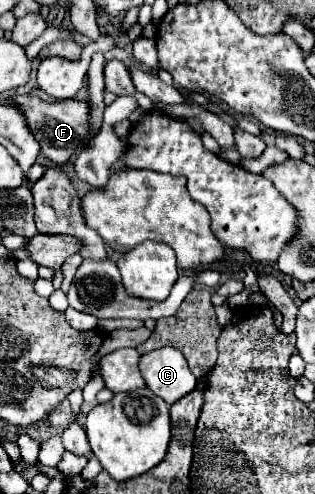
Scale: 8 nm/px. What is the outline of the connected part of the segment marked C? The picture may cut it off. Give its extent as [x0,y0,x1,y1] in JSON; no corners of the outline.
[140,348,196,404]

